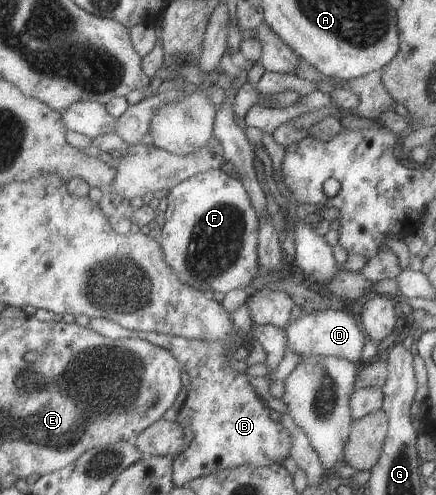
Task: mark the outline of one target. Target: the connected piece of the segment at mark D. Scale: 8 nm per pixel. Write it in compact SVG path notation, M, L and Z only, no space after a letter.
M326 309L314 314L304 314L292 321L286 327L289 350L307 356L340 357L351 360L357 364L362 363L362 348L367 341L362 324L356 321L350 310Z

